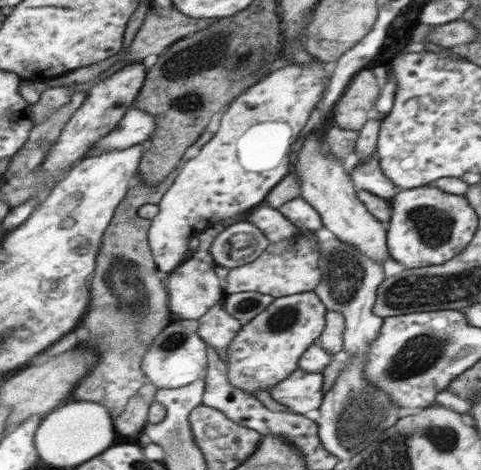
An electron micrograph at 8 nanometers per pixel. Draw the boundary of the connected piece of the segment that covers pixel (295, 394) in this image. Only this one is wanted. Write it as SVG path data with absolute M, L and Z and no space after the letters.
M297 368L280 383L270 387L270 396L284 405L292 414L303 416L307 411L321 407L324 377L321 373L305 373Z

